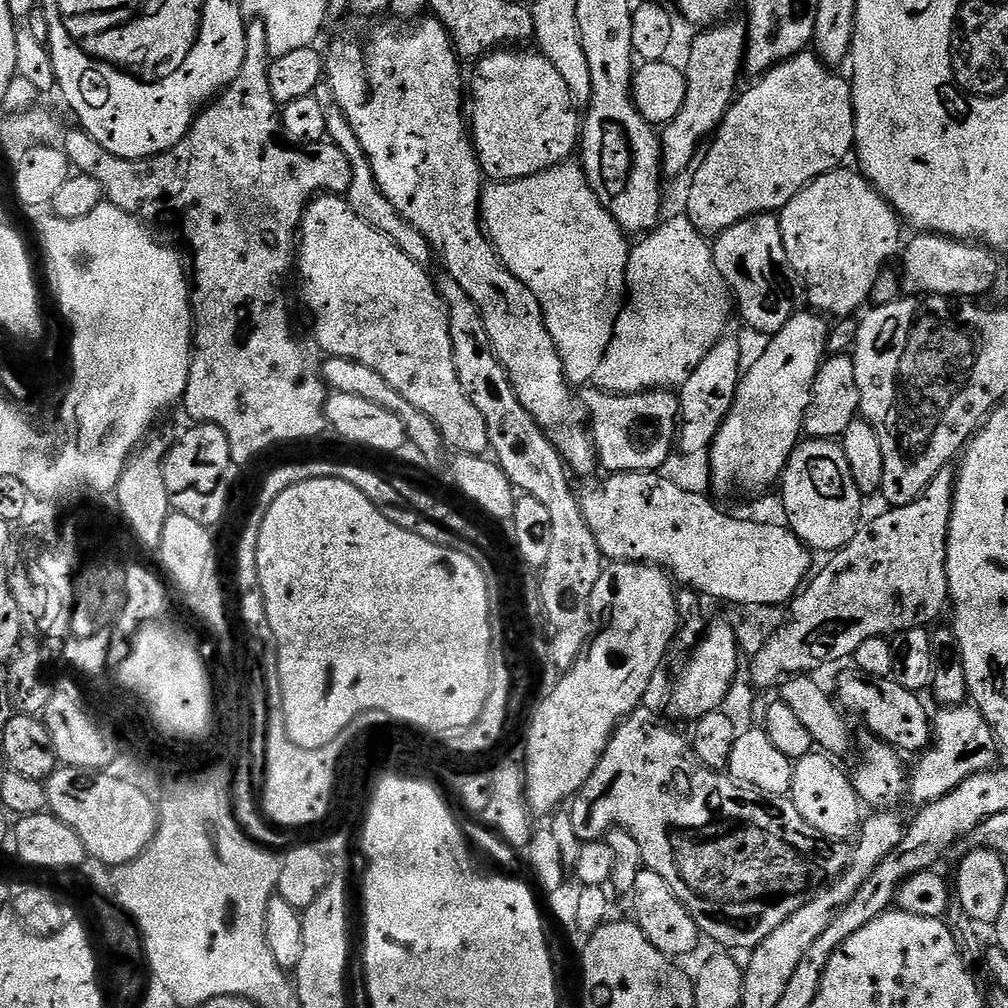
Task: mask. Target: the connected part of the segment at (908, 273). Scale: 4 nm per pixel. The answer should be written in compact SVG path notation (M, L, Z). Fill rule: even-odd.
M916 234L902 248L904 284L909 293L947 296L949 298L980 298L996 284L996 260L987 247L939 234Z

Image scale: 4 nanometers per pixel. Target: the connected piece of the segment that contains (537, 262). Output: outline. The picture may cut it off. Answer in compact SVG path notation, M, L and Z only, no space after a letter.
M565 162L563 164L556 164L552 168L547 168L545 172L539 172L521 180L505 180L503 182L489 183L480 193L480 218L482 227L488 239L492 241L492 246L496 249L496 255L500 257L501 262L512 271L514 278L518 278L525 284L536 295L536 299L539 300L540 308L544 312L544 319L550 322L552 341L560 352L562 366L566 370L576 368L576 372L569 371L567 373L569 385L591 385L598 374L598 365L602 362L606 349L610 346L610 338L614 338L614 322L618 322L618 314L626 299L626 281L624 275L628 269L630 240L626 233L618 226L615 218L598 202L594 190L588 184L588 179L584 177L583 167L576 162Z

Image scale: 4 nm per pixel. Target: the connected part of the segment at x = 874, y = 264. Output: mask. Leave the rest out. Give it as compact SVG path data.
M844 171L827 172L825 176L807 184L778 216L782 242L785 244L790 266L796 272L797 281L812 291L811 307L832 318L851 317L859 313L869 303L868 295L871 294L884 263L902 248L902 221L884 195L859 171Z

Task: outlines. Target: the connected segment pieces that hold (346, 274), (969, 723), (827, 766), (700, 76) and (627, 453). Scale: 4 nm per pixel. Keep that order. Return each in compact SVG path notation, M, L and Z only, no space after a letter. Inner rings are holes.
M340 194L317 195L304 210L304 216L300 219L298 236L300 300L312 311L312 336L316 339L317 346L324 351L323 355L325 357L350 358L351 360L362 362L362 366L370 366L370 370L378 370L378 374L382 374L382 378L386 378L386 382L390 382L390 386L394 386L394 390L398 390L398 394L402 394L402 398L406 398L406 402L410 402L410 406L422 410L422 414L426 414L426 418L430 418L430 422L434 422L434 426L440 431L441 436L444 438L444 443L449 449L456 448L452 450L460 454L487 453L489 447L486 421L482 419L482 414L478 414L478 410L470 402L470 398L466 398L466 394L462 390L462 382L458 382L458 370L454 366L454 350L452 349L452 339L450 338L448 313L442 303L442 297L437 285L434 280L432 284L431 278L428 277L427 271L429 269L423 264L412 261L386 234L367 224L366 221L354 214L345 197Z
M967 703L955 706L944 706L940 713L931 717L932 743L915 757L916 765L910 768L910 796L917 800L917 805L933 804L938 798L950 794L966 778L970 778L979 772L986 772L990 768L997 767L996 752L998 753L998 741L995 732L992 731L988 720L979 708L969 706Z
M824 754L804 756L795 761L790 798L798 814L802 814L802 818L806 818L814 830L829 838L848 838L852 831L853 835L861 827L862 801L852 784L851 775L847 771L844 773L836 764L839 763L835 759Z
M725 19L715 26L697 31L700 33L688 52L688 68L683 69L686 102L682 102L682 110L678 110L676 117L669 124L663 125L659 133L660 167L665 177L676 176L684 171L687 173L693 167L701 151L700 140L706 140L715 133L738 95L736 83L742 77L744 51L748 45L748 26L743 19L732 19Z
M588 386L583 389L584 392L584 404L582 400L582 408L588 411L586 415L587 423L590 425L590 435L592 437L592 443L596 445L596 459L601 469L608 474L615 474L617 472L654 472L663 469L663 464L667 462L668 456L676 442L678 434L678 419L680 402L679 397L670 390L653 390L651 392L635 392L629 396L622 396L618 392L605 392L595 386Z

